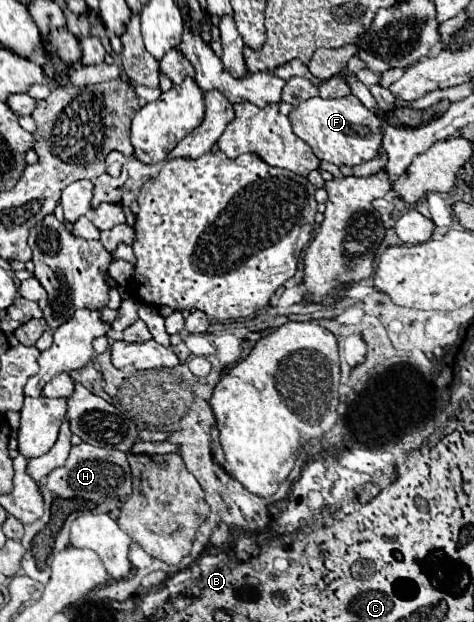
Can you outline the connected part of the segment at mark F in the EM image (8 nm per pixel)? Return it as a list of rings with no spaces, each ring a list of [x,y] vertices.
[[[347,95],[347,97],[341,97],[341,99],[313,97],[313,99],[299,103],[291,111],[289,119],[291,119],[291,125],[293,125],[293,133],[297,137],[301,137],[313,149],[313,153],[319,159],[335,163],[337,167],[341,167],[341,165],[355,167],[359,163],[365,163],[369,159],[379,157],[379,149],[383,145],[383,127],[385,125],[415,129],[415,127],[429,123],[431,119],[441,117],[449,109],[449,105],[451,103],[447,99],[441,99],[439,103],[431,105],[429,109],[393,107],[389,111],[383,111],[383,109],[369,111],[355,95]]]

